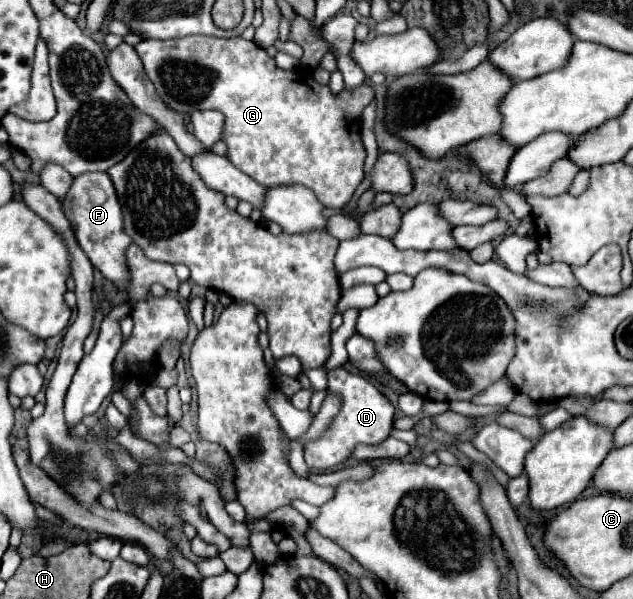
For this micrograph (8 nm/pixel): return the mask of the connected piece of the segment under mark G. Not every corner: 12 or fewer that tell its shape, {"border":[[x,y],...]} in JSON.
{"border":[[243,38],[141,40],[171,110],[219,110],[261,186],[341,210],[369,84],[333,96]]}

